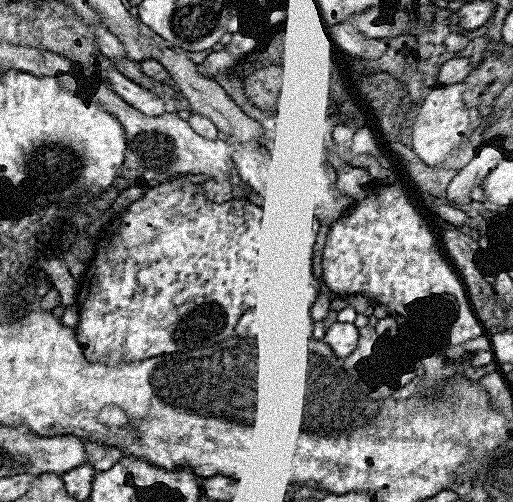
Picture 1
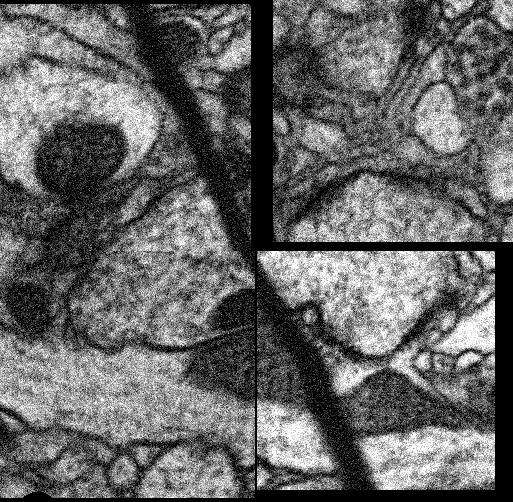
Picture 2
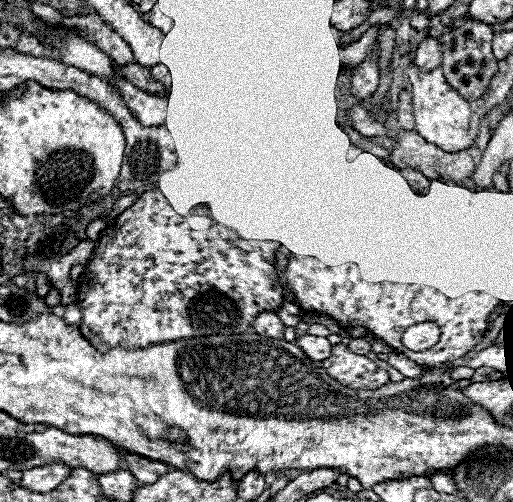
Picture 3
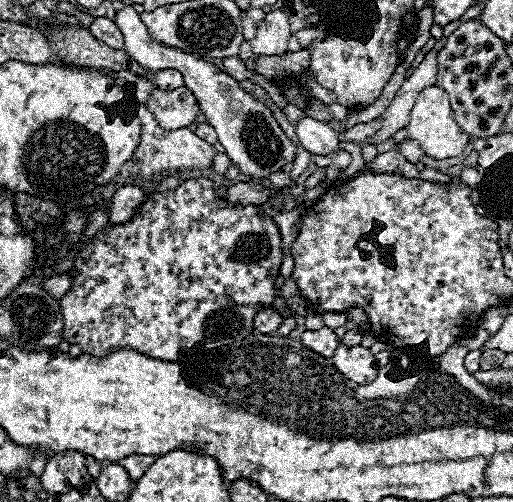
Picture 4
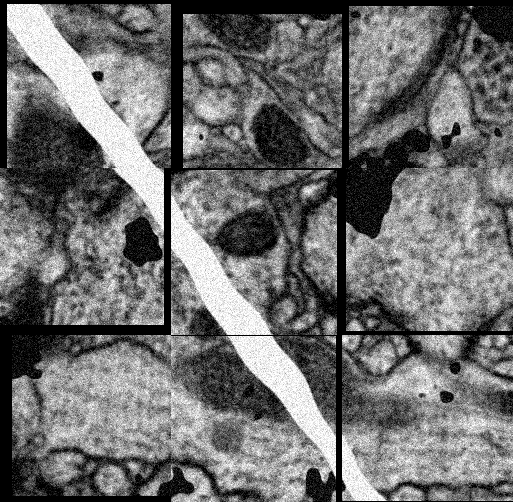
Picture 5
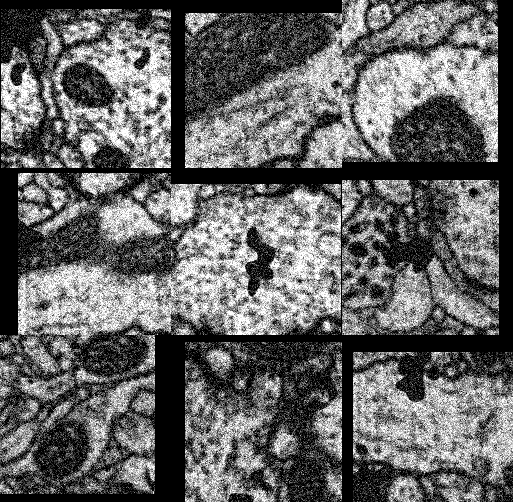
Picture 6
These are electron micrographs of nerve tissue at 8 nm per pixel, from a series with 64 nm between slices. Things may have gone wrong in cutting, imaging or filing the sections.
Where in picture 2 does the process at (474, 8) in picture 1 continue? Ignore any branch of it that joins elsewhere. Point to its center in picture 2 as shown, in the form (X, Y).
(456, 1)

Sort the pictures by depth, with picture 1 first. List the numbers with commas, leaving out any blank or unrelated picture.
1, 3, 2, 4, 6, 5

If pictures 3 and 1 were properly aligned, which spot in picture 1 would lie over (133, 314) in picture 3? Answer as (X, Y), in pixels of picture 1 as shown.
(127, 328)

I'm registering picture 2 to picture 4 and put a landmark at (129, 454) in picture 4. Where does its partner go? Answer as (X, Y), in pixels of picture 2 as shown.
(140, 443)

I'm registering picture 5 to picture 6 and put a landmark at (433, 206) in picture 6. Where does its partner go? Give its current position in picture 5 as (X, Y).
(441, 16)

